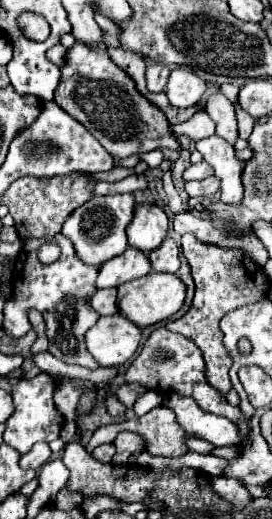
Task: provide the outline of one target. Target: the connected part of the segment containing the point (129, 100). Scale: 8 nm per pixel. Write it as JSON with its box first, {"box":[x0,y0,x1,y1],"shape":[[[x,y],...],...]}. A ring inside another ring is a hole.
{"box":[53,42,181,158],"shape":[[[75,42],[67,50],[65,66],[61,68],[61,80],[59,80],[59,86],[55,90],[53,100],[69,116],[73,116],[83,126],[87,126],[87,130],[105,146],[105,150],[113,158],[127,158],[131,154],[143,154],[143,152],[165,147],[171,148],[171,150],[181,150],[181,144],[169,132],[169,122],[167,122],[165,114],[155,104],[151,104],[147,98],[141,98],[141,94],[135,88],[135,82],[119,66],[113,64],[113,60],[109,58],[105,46],[97,46],[97,50],[93,50],[91,46],[85,46],[83,42]]]}

